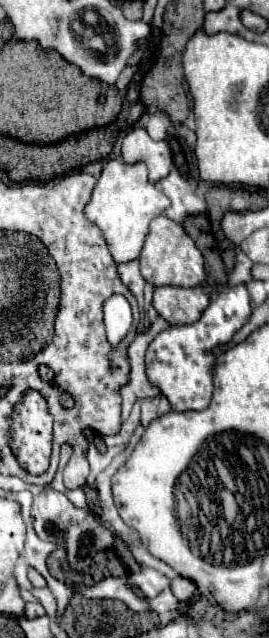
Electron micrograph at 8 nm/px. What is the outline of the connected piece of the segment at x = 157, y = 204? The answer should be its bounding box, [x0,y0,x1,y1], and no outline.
[85,160,171,264]

